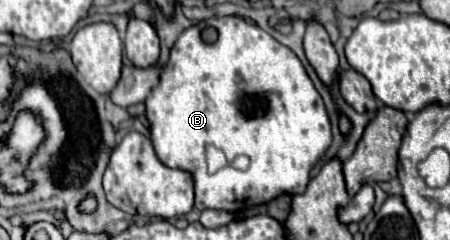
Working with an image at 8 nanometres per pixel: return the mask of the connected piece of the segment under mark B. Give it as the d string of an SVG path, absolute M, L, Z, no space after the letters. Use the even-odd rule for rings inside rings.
M212 17L186 29L174 43L166 65L160 71L156 89L146 97L146 117L150 121L150 139L154 143L156 129L156 155L168 167L178 167L194 175L196 207L240 211L260 203L272 201L276 195L298 195L306 191L312 165L322 157L332 141L330 121L322 97L314 89L300 59L276 39L272 39L258 25L250 25L240 17ZM212 25L218 31L214 43L202 39L202 29ZM206 145L216 145L232 155L246 155L250 165L246 171L232 169L230 165L218 173L208 173Z

